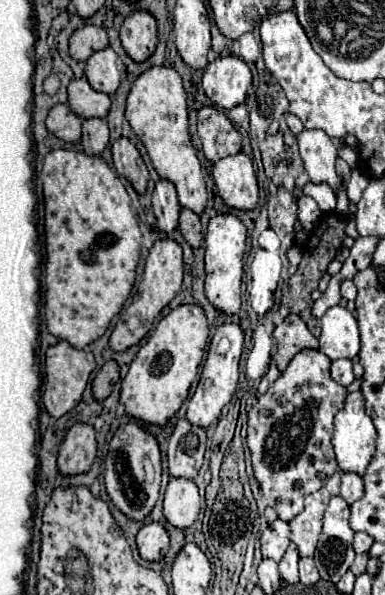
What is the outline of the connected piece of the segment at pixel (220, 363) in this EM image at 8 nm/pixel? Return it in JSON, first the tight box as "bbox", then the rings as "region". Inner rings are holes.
{"bbox":[186,323,244,429],"region":[[[224,323],[216,329],[216,333],[210,341],[206,363],[202,367],[198,389],[188,403],[186,419],[192,425],[208,429],[210,425],[214,425],[218,421],[222,407],[232,399],[232,395],[236,391],[236,385],[238,385],[238,375],[240,375],[238,373],[238,361],[240,361],[240,355],[242,355],[242,345],[244,345],[244,333],[236,323]]]}

